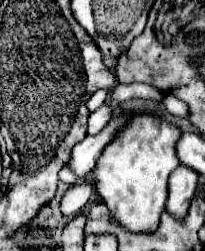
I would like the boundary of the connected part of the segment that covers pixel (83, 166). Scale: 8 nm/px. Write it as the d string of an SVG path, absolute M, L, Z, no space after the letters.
M127 114L113 118L97 136L87 136L85 140L81 140L73 148L67 166L77 176L77 182L85 182L87 180L87 174L93 172L93 166L95 166L95 162L97 162L103 146L107 146L113 140L113 136L125 124L125 120L127 120Z

